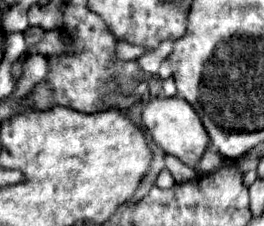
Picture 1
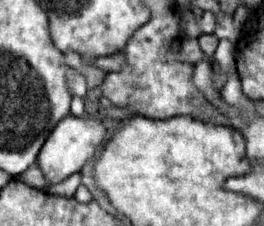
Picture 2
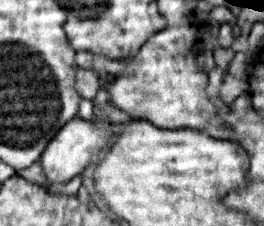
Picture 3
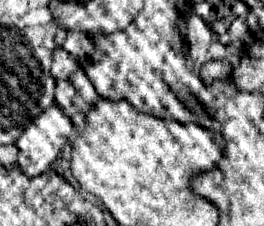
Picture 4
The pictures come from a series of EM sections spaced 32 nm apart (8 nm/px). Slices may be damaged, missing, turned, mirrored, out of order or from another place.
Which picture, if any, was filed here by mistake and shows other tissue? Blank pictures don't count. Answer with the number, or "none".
none

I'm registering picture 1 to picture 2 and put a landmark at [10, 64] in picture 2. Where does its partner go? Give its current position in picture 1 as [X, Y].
[232, 50]

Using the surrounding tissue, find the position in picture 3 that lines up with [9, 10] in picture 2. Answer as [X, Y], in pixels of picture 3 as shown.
[27, 6]

